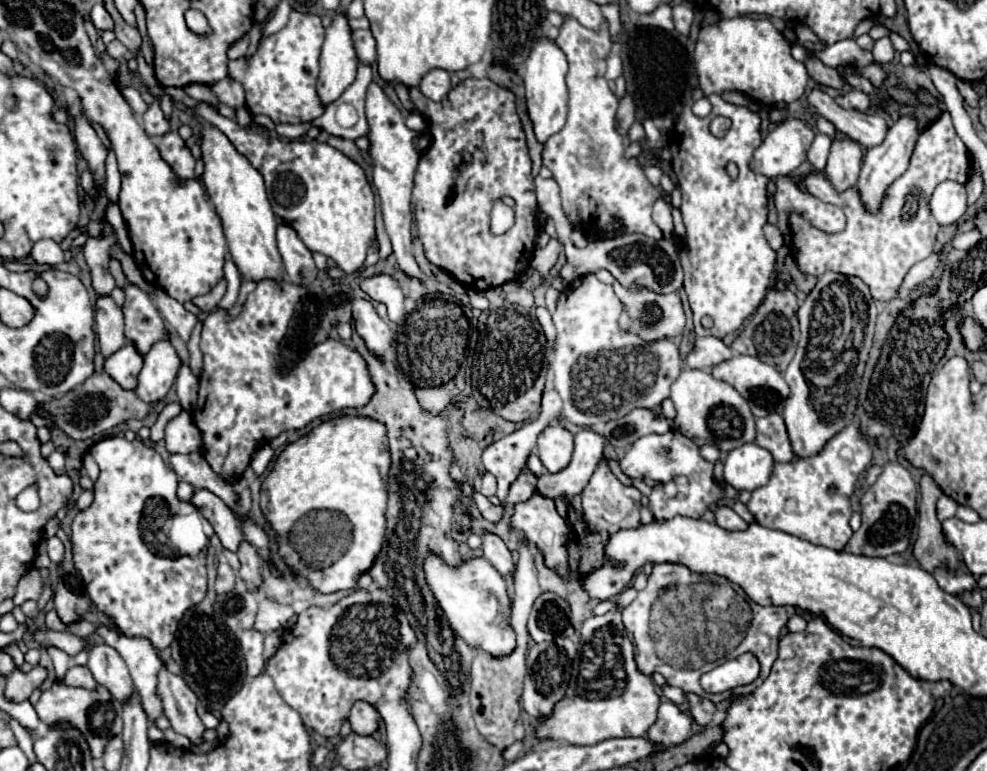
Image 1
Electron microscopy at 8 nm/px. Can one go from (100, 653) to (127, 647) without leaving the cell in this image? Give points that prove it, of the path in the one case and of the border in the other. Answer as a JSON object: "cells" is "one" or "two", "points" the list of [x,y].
{"cells":"two","points":[[105,643],[117,650],[125,661],[134,682],[136,693]]}

